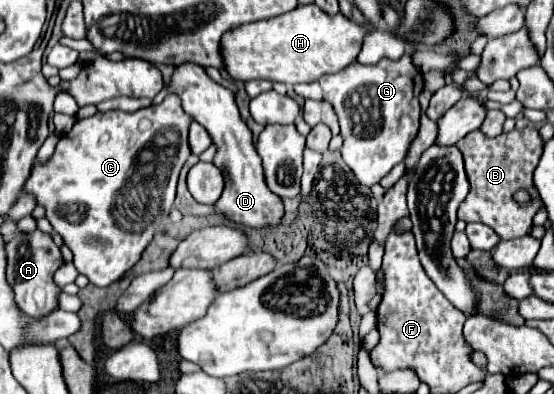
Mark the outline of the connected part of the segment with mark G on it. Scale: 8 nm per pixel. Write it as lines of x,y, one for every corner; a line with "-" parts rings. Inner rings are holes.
408,41
404,55
396,61
384,57
376,65
352,63
340,73
320,77
324,101
332,103
340,119
340,133
344,137
344,145
340,149
342,159
366,187
376,185
394,165
402,163
408,155
410,143
418,135
418,95
422,93
422,73
412,61
414,53
416,45

